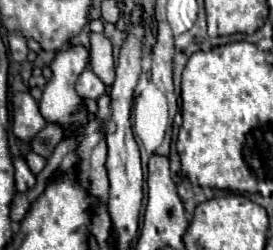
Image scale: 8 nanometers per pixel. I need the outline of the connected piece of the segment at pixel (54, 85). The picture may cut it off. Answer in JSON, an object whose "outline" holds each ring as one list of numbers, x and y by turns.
{"outline":[[76,44,76,46,70,46,66,50,60,50,52,64,50,64,50,70,52,70,52,80,46,84,44,88,44,94,42,94,42,100,40,100,40,112,44,116,44,120,48,122,60,122,64,126,72,126,72,124,86,124,86,112,82,108,82,98,74,92,74,84,76,84,76,78,78,74,82,74,82,70,88,66,88,58,90,58,90,52,86,46,82,44]]}

